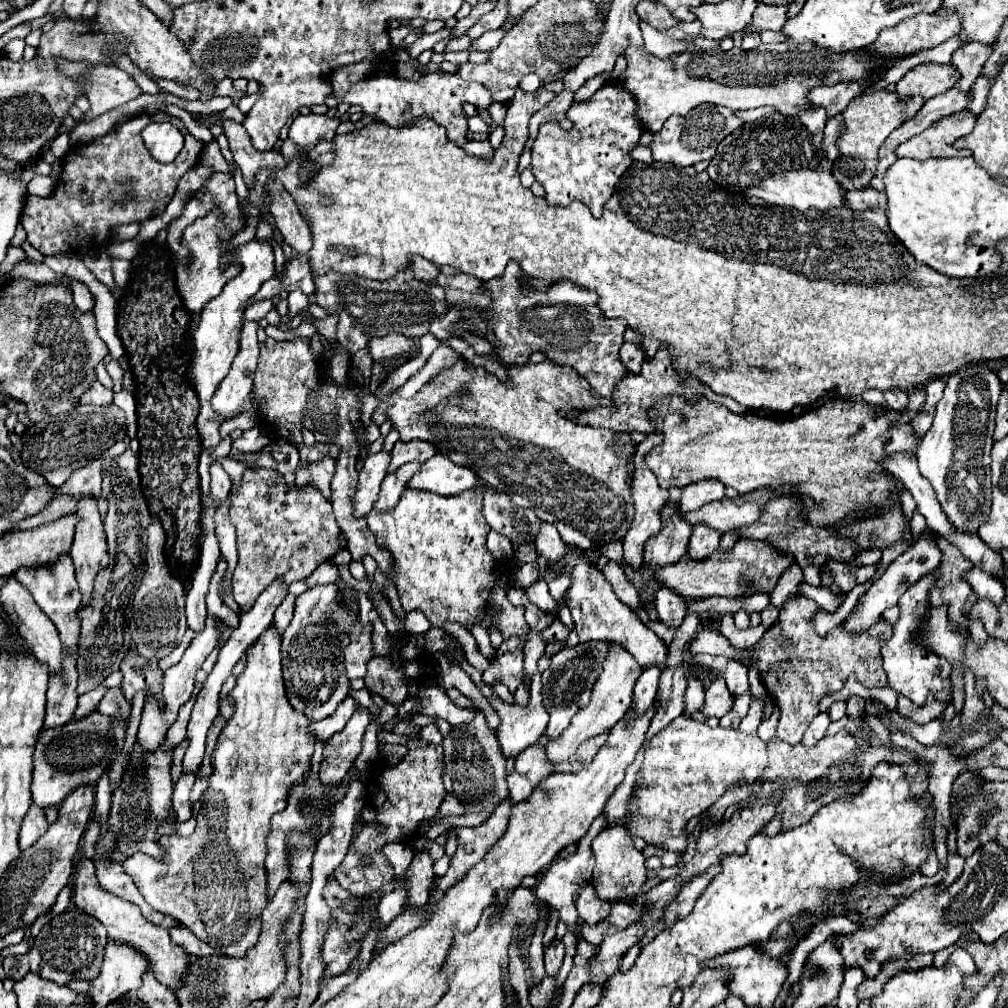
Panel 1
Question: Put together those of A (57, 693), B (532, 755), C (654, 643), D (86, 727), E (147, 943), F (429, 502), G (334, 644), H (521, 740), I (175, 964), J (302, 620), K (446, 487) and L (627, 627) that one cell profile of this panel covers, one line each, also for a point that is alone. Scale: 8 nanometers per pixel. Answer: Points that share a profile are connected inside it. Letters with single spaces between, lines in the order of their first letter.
A
B
C L
D
E I
F
G J
H
K

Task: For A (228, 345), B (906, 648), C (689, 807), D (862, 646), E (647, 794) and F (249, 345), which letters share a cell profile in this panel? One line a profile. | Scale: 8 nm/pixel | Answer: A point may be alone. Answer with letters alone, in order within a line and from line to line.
A
B
C E
D
F

